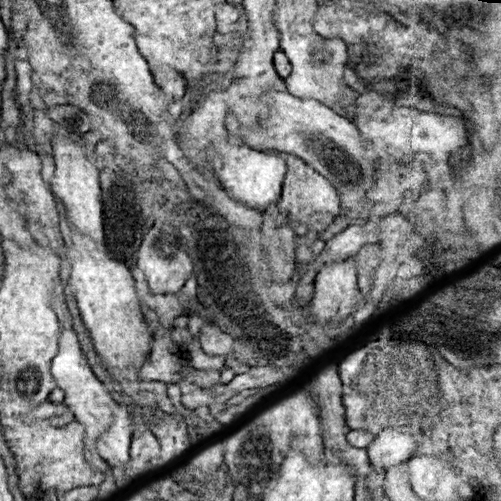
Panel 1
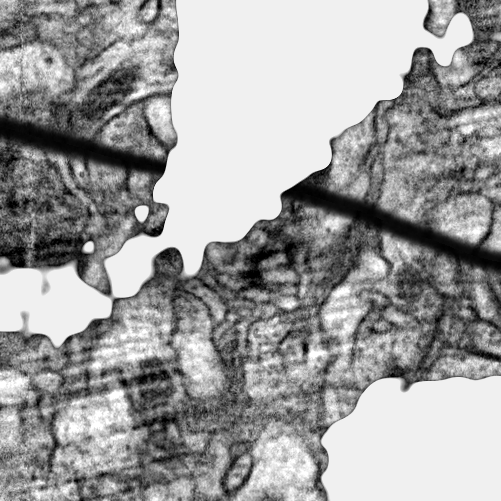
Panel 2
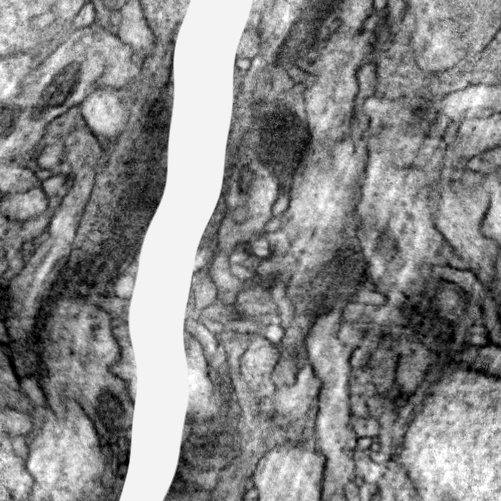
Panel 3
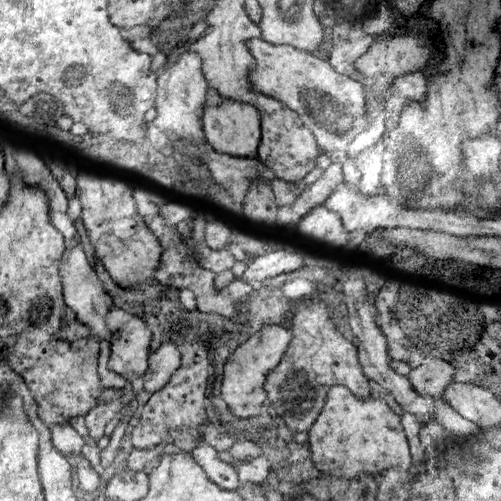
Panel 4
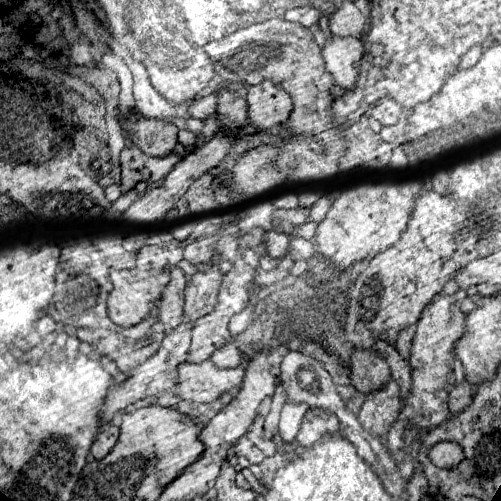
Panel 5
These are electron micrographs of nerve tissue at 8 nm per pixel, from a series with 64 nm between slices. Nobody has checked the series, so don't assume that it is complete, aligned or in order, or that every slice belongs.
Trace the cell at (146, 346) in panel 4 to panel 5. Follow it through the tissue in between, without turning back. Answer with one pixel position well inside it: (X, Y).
(205, 383)

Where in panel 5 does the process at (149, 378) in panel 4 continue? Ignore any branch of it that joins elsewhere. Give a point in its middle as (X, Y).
(229, 356)

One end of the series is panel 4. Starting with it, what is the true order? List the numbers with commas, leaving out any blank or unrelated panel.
4, 1, 2, 3, 5

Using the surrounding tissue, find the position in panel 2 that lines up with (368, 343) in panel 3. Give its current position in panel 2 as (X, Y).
(372, 315)

